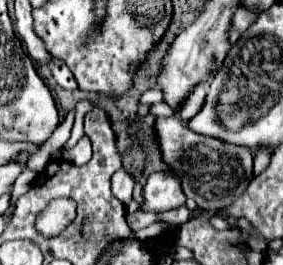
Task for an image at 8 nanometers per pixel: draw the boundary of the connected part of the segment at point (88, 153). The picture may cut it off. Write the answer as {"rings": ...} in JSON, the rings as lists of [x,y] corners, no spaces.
{"rings":[[[86,135],[70,151],[62,155],[64,161],[70,161],[74,165],[84,165],[90,161],[90,157],[92,157],[92,149],[90,149],[90,139]]]}

